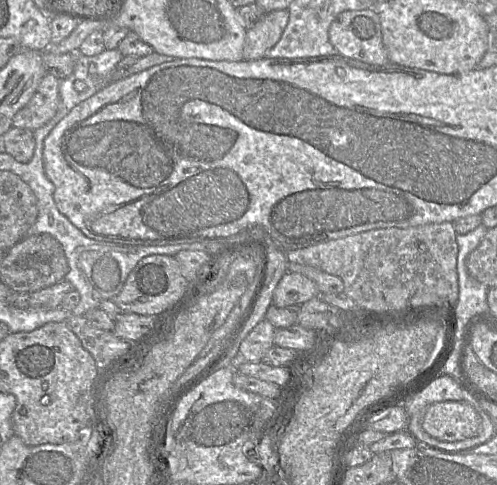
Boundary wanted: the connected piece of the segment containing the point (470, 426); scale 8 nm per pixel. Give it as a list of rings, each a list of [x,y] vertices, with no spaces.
[[[466,401],[433,403],[422,421],[423,430],[442,442],[458,442],[480,433],[481,417]]]

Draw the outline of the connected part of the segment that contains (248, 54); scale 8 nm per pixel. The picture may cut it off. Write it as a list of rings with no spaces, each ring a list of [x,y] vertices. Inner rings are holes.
[[[289,10],[266,14],[252,29],[247,30],[243,60],[262,59],[280,40],[289,21]]]

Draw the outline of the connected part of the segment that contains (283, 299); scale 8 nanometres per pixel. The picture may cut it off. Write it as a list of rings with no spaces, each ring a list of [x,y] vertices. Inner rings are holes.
[[[287,272],[274,291],[273,305],[279,308],[301,306],[319,295],[314,281],[299,273]]]

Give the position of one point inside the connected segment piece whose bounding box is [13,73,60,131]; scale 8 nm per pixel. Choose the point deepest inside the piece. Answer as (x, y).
(41, 108)

